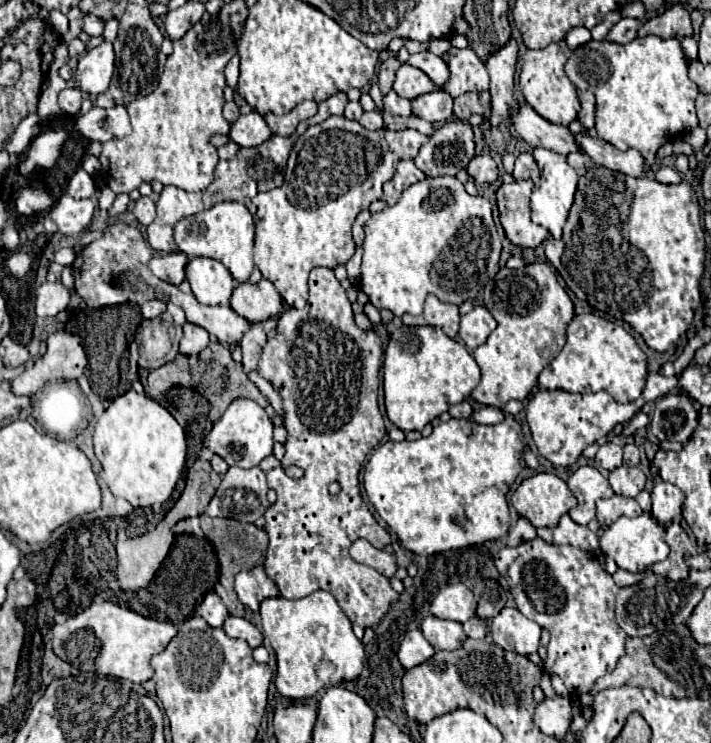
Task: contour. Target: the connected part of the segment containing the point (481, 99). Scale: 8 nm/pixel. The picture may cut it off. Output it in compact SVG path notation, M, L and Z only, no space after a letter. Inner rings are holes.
M464 93L462 97L454 99L454 115L460 121L468 121L470 115L486 115L490 109L490 95L488 93Z

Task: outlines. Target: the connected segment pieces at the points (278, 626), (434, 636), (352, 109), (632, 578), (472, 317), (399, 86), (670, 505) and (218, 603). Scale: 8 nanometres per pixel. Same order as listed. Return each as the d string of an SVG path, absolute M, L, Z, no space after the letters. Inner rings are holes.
M314 591L308 597L290 601L284 597L272 597L264 599L260 603L260 617L262 617L262 633L270 641L276 659L278 659L278 671L274 685L280 695L288 699L304 699L316 695L320 689L336 685L340 681L352 681L356 679L364 669L364 645L358 641L358 637L352 631L352 623L346 617L346 613L340 609L338 601L328 591Z
M428 615L422 621L422 633L434 649L458 649L466 641L466 633L458 621L444 621Z
M349 101L344 110L347 119L359 121L364 111L358 101Z
M618 569L614 575L614 583L618 587L628 587L628 585L634 585L642 579L642 573L630 573L630 571L624 571L624 569Z
M476 305L460 321L460 339L466 343L466 347L476 349L488 339L488 335L494 329L496 329L496 321L490 315L490 311L484 305Z
M402 65L396 71L396 81L394 81L394 91L404 97L404 99L416 99L418 95L426 95L436 91L436 85L428 79L428 75L412 65Z
M660 481L654 485L652 489L652 515L658 523L668 525L672 523L684 507L684 495L678 487L674 487L672 483Z
M212 591L206 595L206 599L202 601L202 605L196 611L200 617L204 617L208 621L210 627L222 627L222 623L226 621L226 617L230 615L228 609L224 607L222 599Z

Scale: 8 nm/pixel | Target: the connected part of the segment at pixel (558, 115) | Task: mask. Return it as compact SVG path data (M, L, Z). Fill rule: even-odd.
M564 41L552 43L540 51L528 49L524 53L524 65L520 73L520 89L524 93L524 99L532 105L532 109L544 119L548 119L550 123L564 127L568 127L574 119L578 119L578 111L580 111L576 87L570 83L570 79L564 73L564 63L568 57L570 57L570 49L566 47Z

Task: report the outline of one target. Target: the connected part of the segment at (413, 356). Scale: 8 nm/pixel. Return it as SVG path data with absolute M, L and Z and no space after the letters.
M408 327L390 335L390 343L384 351L384 405L388 419L402 431L422 431L436 417L446 413L452 405L470 397L472 389L480 383L480 369L474 357L464 345L450 339L440 327Z

